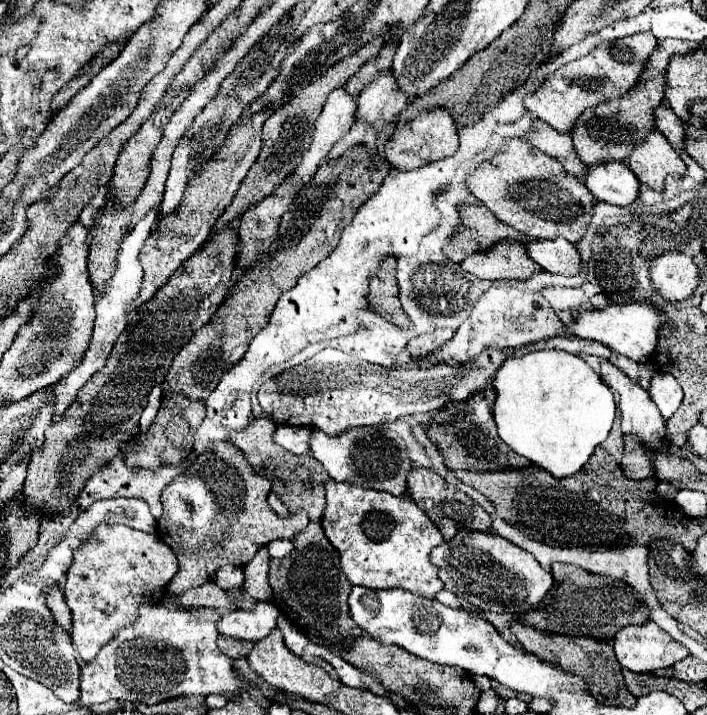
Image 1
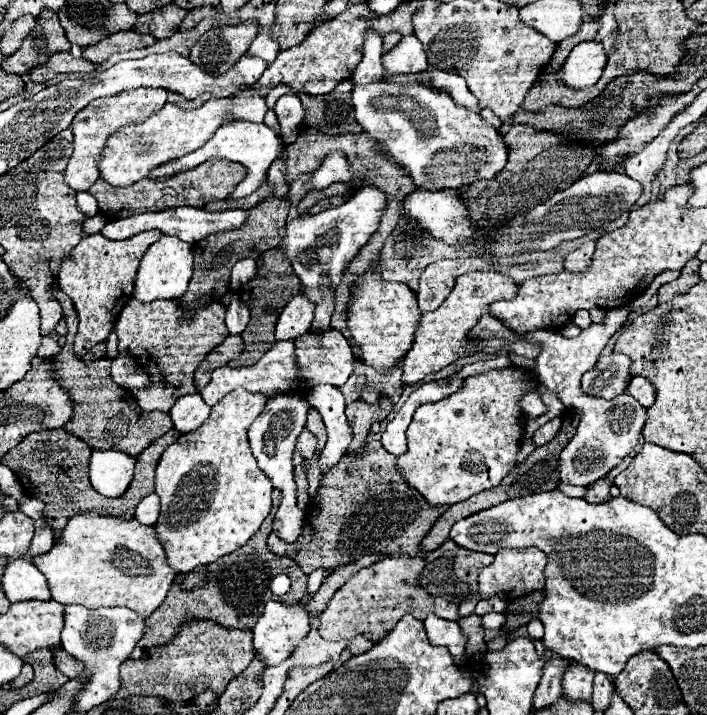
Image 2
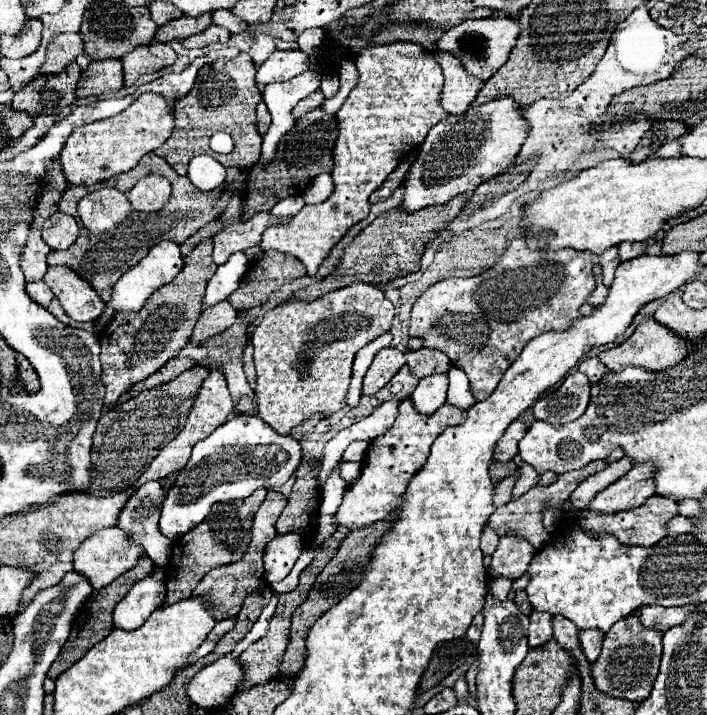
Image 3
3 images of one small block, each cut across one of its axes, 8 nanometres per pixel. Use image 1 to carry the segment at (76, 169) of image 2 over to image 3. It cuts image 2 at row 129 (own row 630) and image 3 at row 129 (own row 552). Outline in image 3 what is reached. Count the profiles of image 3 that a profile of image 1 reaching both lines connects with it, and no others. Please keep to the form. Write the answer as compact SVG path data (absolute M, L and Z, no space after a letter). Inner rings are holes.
M144 92L122 114L78 126L60 152L68 182L98 184L100 180L108 180L108 176L128 172L138 164L140 156L154 152L156 148L160 148L160 144L164 144L164 140L168 140L168 136L172 136L174 112L174 100L168 100L156 92Z

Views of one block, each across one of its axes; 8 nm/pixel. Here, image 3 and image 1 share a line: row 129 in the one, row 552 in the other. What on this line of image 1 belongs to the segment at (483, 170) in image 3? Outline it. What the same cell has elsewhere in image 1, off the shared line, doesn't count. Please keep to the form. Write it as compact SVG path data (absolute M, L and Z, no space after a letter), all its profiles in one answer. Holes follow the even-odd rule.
M458 532L450 542L434 548L430 558L440 568L444 588L482 612L524 614L540 604L554 584L552 572L544 570L536 558L492 532Z

